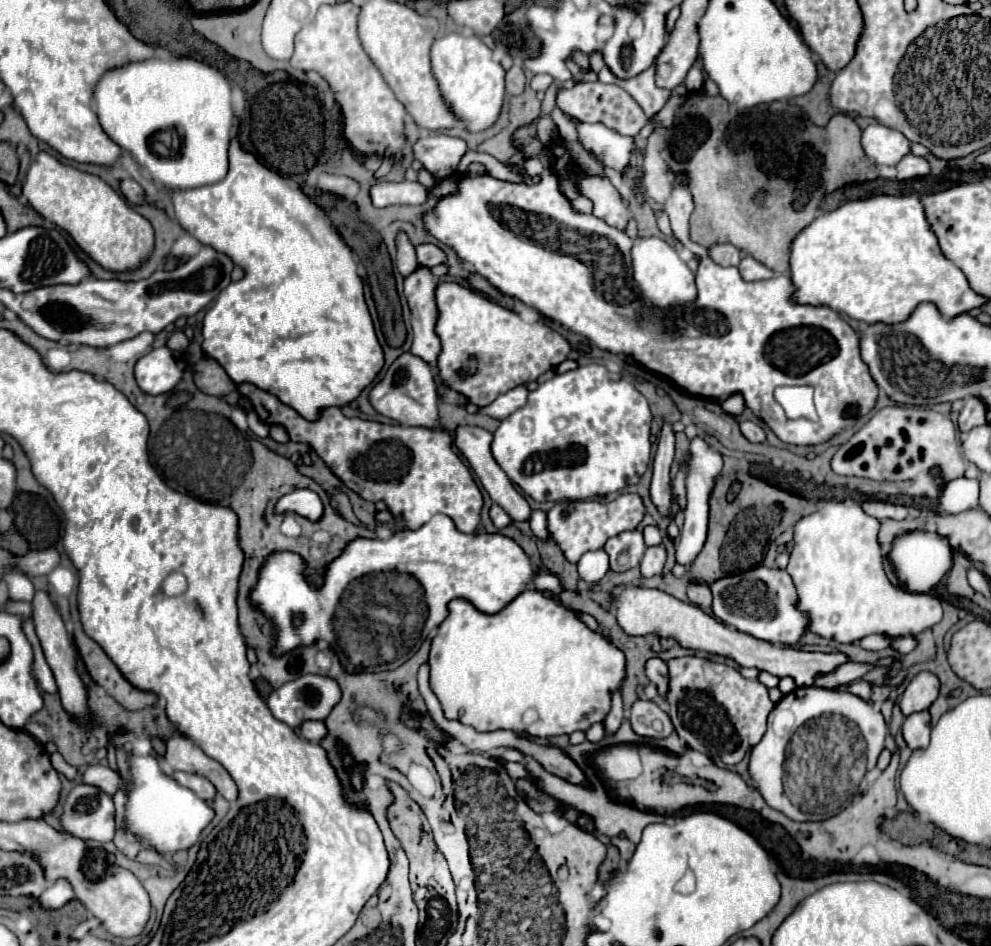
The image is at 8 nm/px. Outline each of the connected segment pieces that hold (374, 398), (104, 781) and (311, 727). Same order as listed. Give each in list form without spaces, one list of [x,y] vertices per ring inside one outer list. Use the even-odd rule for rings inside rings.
[[[404,352],[386,370],[384,378],[372,386],[368,400],[372,408],[402,426],[426,426],[432,428],[438,422],[438,390],[434,380],[434,370],[422,358]]]
[[[92,764],[88,766],[84,772],[82,772],[82,784],[88,784],[88,786],[96,786],[100,788],[102,792],[114,796],[118,788],[124,786],[122,778],[110,770],[108,766],[102,766],[102,764]]]
[[[308,720],[300,726],[300,734],[310,740],[310,742],[320,742],[326,738],[328,730],[326,730],[326,724],[324,722],[318,722],[318,720]]]

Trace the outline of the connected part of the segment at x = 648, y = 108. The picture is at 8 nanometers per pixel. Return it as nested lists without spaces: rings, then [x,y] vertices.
[[[655,62],[644,70],[642,74],[634,76],[634,78],[614,78],[612,70],[608,66],[604,66],[598,74],[598,78],[604,82],[604,84],[616,84],[616,86],[622,86],[644,110],[644,114],[650,118],[654,114],[658,114],[664,104],[668,102],[670,98],[670,92],[668,90],[662,90],[654,84],[655,75]]]

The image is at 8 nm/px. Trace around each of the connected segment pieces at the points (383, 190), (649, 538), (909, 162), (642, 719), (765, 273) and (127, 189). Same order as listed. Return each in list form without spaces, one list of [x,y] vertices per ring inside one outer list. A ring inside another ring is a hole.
[[[378,180],[370,188],[370,198],[376,208],[386,208],[394,204],[424,204],[426,202],[426,188],[418,182],[402,180],[402,182],[386,182]]]
[[[646,526],[644,528],[644,540],[646,540],[646,546],[658,546],[662,542],[662,534],[656,526]]]
[[[906,154],[906,158],[902,158],[898,164],[898,180],[908,180],[908,178],[916,178],[916,176],[926,176],[930,172],[930,166],[924,158],[914,156],[914,154]]]
[[[652,700],[634,702],[630,710],[630,724],[638,736],[648,736],[648,738],[666,738],[674,730],[670,716],[660,706],[656,706]],[[656,720],[662,722],[662,730],[654,728]]]
[[[746,256],[742,258],[740,262],[740,274],[746,282],[756,282],[756,280],[766,280],[766,278],[772,278],[774,272],[770,268],[766,268],[764,264],[760,264],[758,260],[754,260],[752,256]]]
[[[122,180],[120,182],[120,192],[128,198],[128,202],[132,202],[132,204],[140,204],[140,202],[144,202],[144,190],[142,190],[142,186],[138,184],[138,182],[134,182],[134,180]]]

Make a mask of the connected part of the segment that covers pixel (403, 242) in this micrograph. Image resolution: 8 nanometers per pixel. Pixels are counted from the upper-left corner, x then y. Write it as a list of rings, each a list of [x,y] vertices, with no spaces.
[[[404,232],[398,234],[398,240],[396,242],[398,242],[398,256],[396,256],[398,272],[406,278],[406,276],[410,276],[418,268],[418,264],[416,264],[416,250],[408,242],[408,238],[406,238]]]

